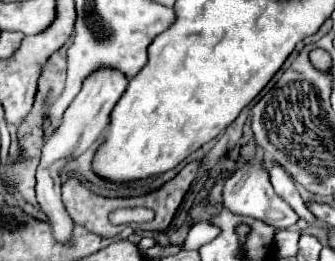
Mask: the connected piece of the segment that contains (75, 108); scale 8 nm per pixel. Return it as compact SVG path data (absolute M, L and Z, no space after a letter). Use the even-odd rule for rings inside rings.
M96 69L94 73L90 73L84 79L84 85L80 89L80 93L76 95L76 99L70 103L70 107L64 113L64 119L60 123L60 127L54 131L54 135L44 143L42 147L42 155L40 155L40 165L36 171L36 199L40 209L46 215L46 221L52 229L52 235L56 241L60 243L68 243L72 239L72 219L68 215L68 211L64 209L62 197L60 197L60 173L58 169L62 167L62 163L76 159L80 153L84 153L96 139L98 135L104 131L104 127L110 123L110 113L114 109L114 105L118 103L118 99L122 97L122 93L128 87L128 77L118 71L118 69Z

